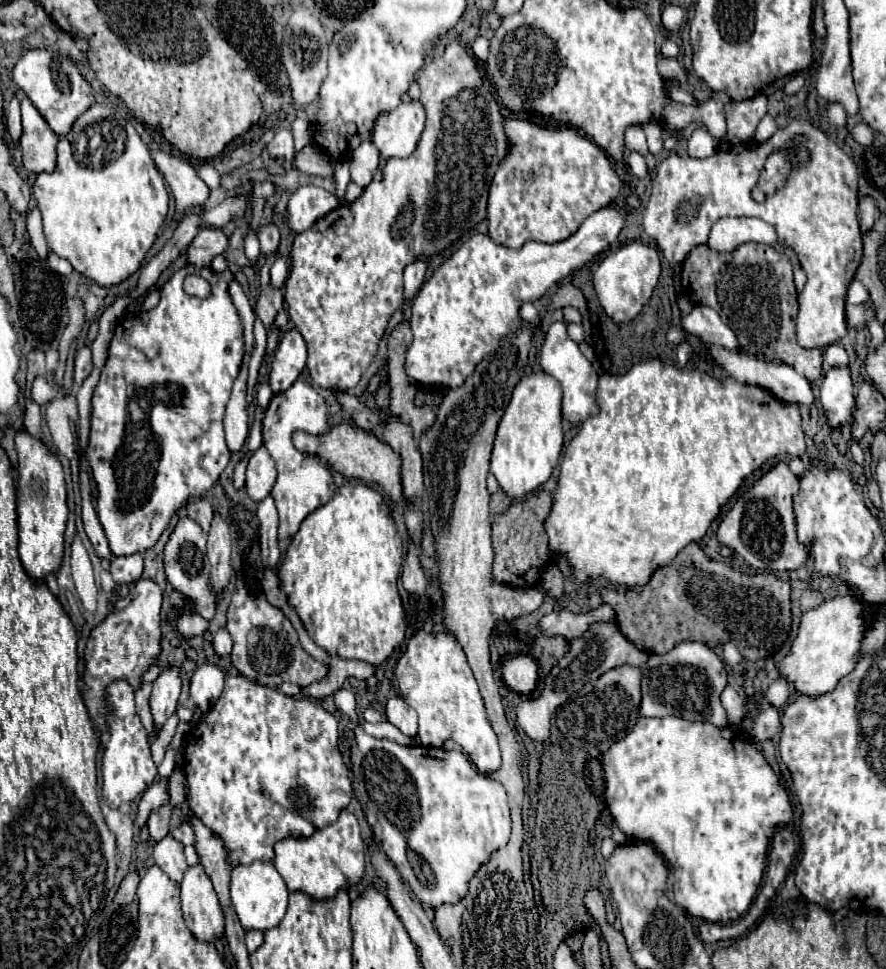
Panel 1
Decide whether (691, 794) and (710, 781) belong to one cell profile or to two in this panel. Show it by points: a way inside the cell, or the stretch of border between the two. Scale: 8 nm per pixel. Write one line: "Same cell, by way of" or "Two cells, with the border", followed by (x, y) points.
Same cell, by way of (692, 792)

